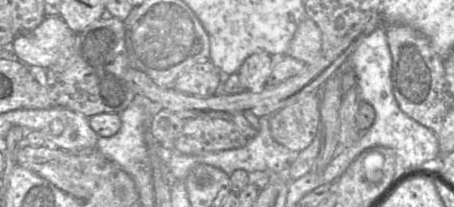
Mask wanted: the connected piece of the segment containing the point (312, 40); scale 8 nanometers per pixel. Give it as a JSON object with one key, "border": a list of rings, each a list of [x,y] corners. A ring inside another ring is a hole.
{"border":[[[307,17],[298,25],[286,54],[306,65],[314,63],[320,57],[321,32],[312,19]]]}

